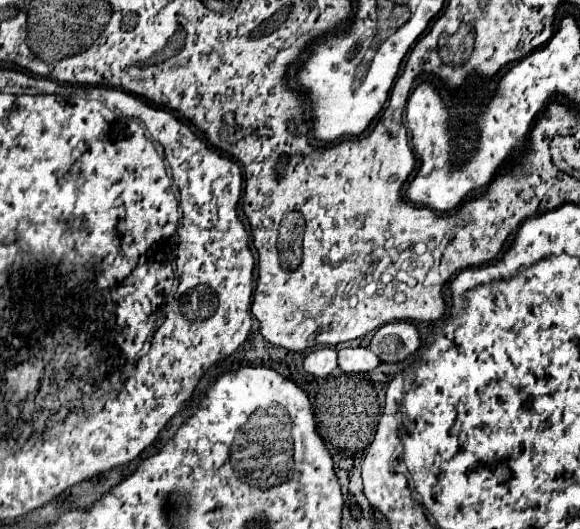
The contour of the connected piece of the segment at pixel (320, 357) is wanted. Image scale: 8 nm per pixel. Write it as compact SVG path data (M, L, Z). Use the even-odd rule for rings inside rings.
M324 347L324 349L316 349L316 351L308 353L302 367L306 373L310 373L314 377L328 377L338 367L336 365L336 349Z

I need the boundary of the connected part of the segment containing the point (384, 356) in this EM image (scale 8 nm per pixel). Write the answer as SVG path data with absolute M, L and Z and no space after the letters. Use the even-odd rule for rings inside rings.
M396 321L380 327L374 333L368 349L382 363L394 363L394 361L406 359L418 347L420 347L418 329L408 321Z

